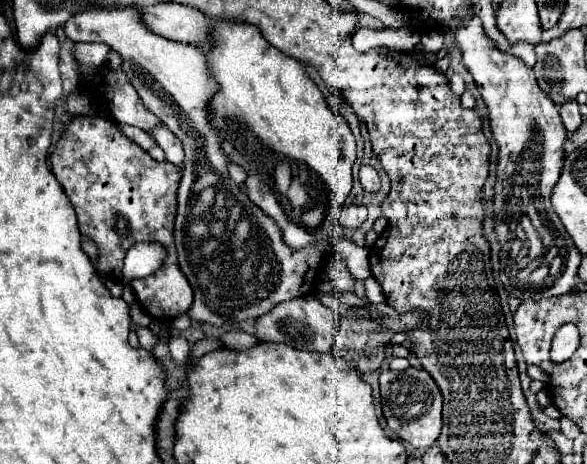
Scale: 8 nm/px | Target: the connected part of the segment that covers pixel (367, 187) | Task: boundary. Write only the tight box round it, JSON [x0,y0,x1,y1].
[360,165,380,193]

